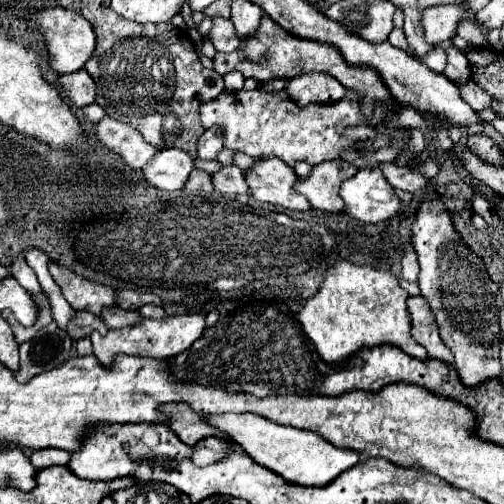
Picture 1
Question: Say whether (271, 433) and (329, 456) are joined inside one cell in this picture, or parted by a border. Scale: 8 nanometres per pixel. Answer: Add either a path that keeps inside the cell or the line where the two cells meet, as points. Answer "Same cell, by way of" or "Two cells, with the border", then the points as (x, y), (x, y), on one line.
Same cell, by way of (300, 441)

